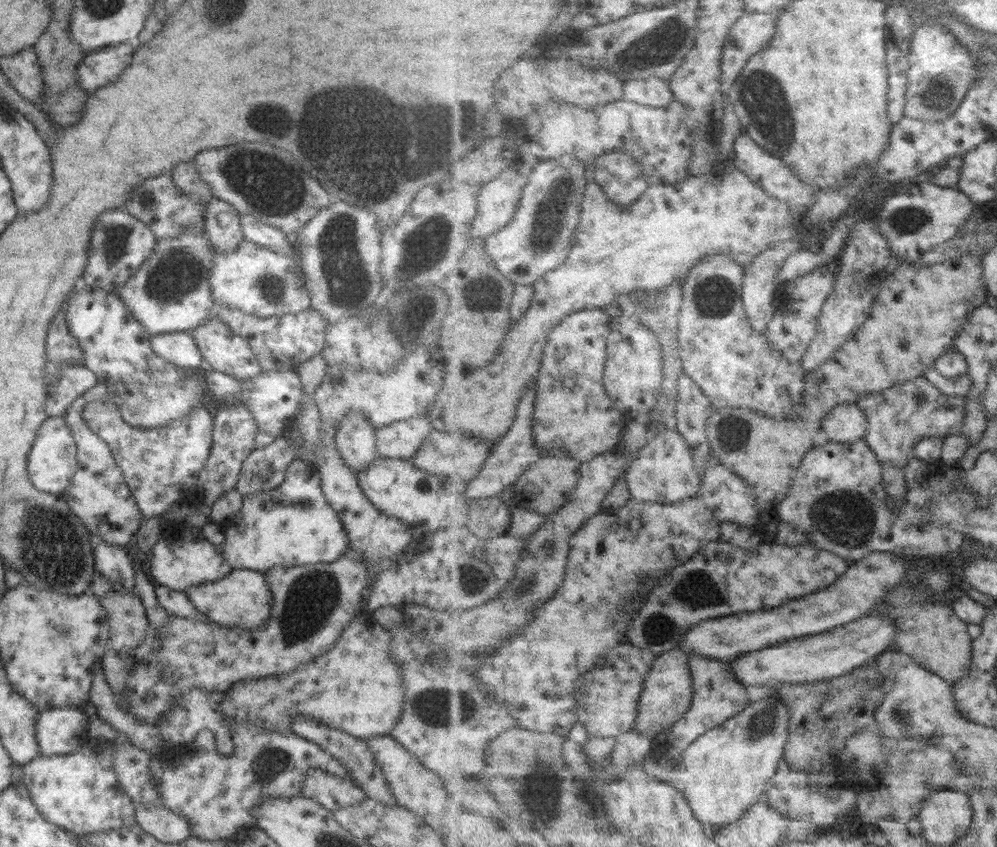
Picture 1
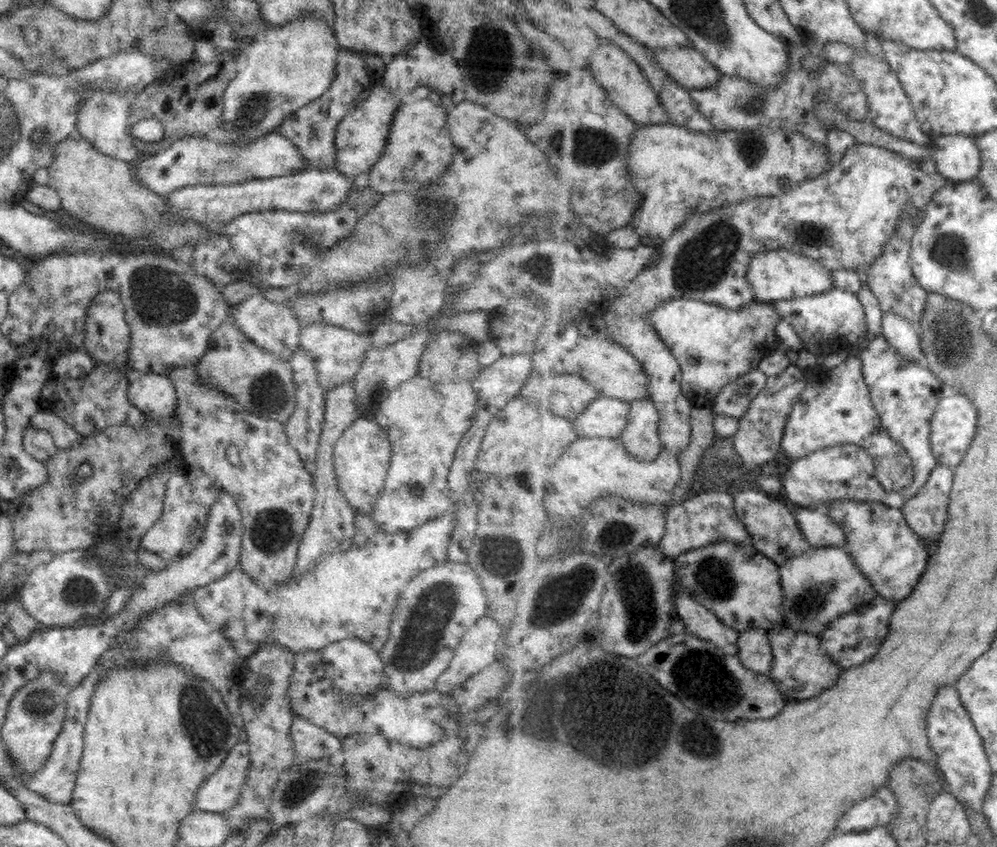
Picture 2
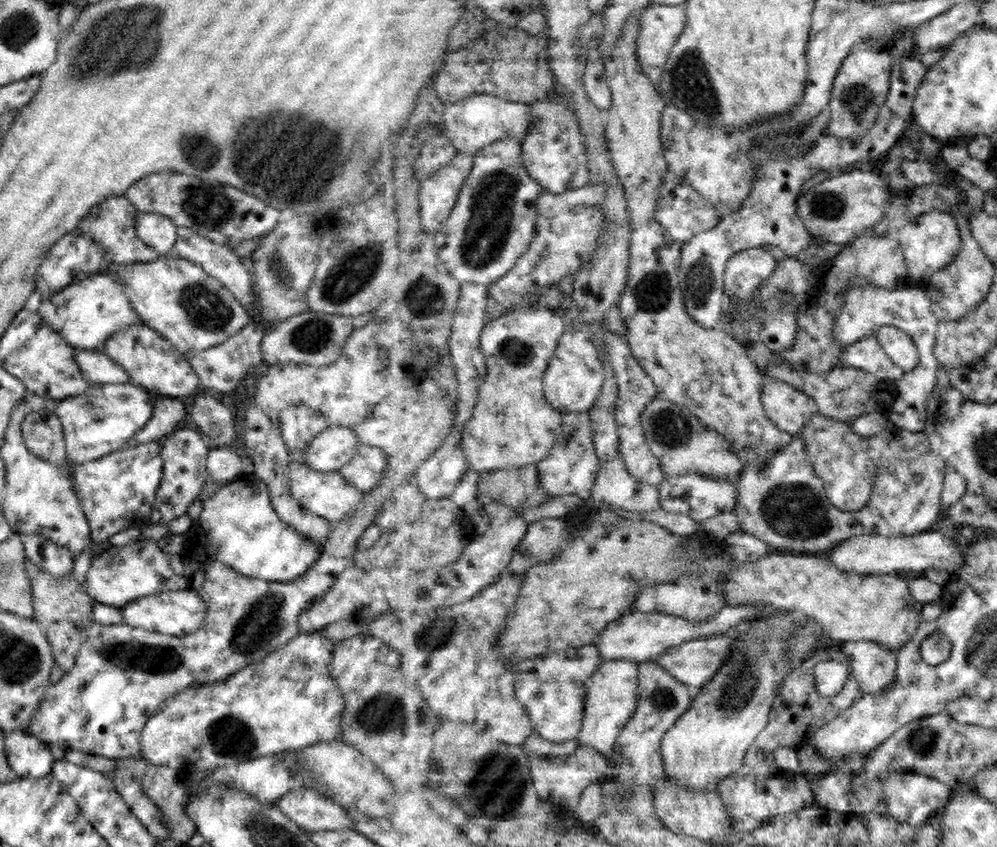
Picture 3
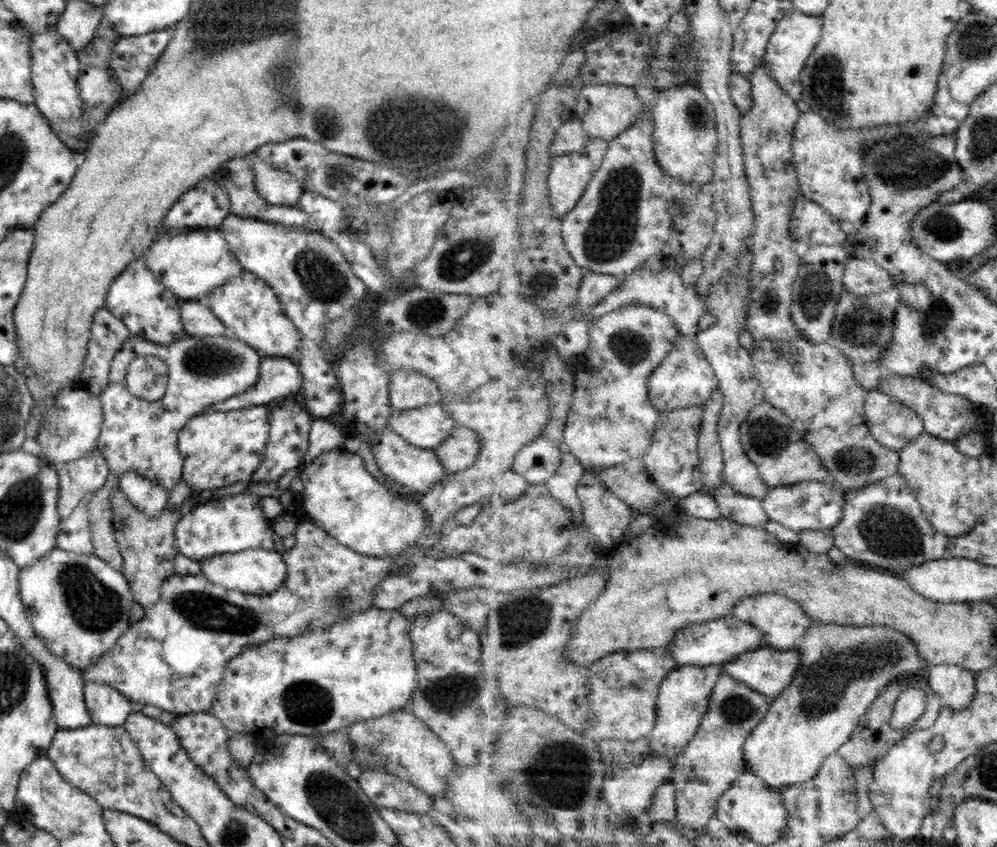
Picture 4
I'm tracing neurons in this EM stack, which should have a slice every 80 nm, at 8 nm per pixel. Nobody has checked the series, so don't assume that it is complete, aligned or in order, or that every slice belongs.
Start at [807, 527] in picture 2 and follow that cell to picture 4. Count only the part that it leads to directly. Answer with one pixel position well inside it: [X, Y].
[197, 321]

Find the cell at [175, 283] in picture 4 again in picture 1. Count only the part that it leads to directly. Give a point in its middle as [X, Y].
[170, 294]

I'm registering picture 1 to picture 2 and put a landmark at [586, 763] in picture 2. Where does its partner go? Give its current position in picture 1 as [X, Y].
[381, 93]

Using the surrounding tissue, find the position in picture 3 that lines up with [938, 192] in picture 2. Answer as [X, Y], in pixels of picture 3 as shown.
[38, 718]

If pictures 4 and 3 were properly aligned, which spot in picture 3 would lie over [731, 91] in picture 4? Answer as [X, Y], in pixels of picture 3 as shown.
[597, 88]

